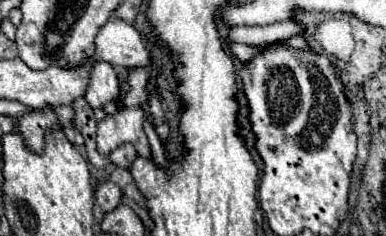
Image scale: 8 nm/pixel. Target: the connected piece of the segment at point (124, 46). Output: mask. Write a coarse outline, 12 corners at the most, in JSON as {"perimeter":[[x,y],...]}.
{"perimeter":[[110,18],[96,56],[112,66],[148,66],[152,54],[134,24]]}

